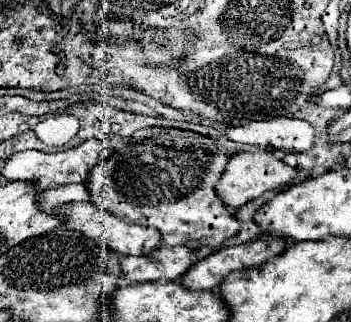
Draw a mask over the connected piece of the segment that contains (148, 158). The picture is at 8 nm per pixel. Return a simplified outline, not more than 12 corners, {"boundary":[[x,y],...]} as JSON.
{"boundary":[[146,127],[102,159],[92,203],[214,249],[240,231],[216,191],[230,155]]}

